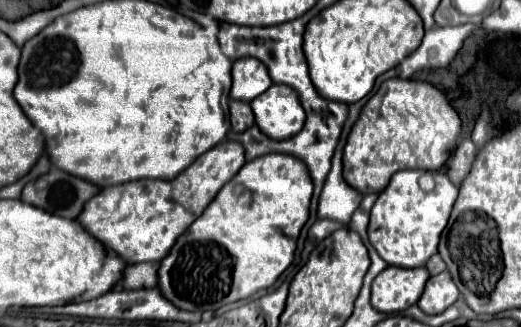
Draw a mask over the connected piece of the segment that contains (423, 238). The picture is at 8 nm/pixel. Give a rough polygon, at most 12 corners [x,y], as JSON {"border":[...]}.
{"border":[[397,171],[369,241],[383,261],[423,267],[459,189],[444,171]]}

